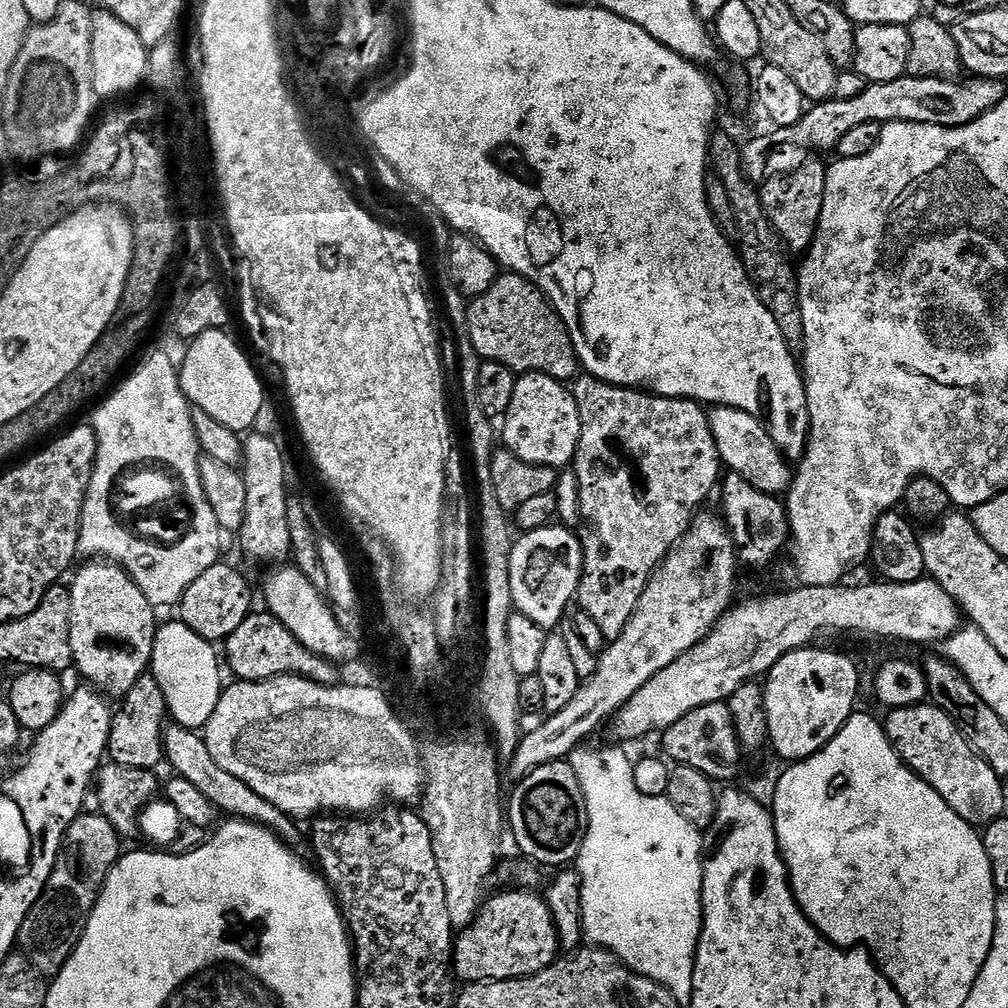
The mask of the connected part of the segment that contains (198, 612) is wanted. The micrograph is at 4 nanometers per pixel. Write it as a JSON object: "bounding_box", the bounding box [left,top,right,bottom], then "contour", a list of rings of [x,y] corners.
{"bounding_box":[178,562,254,642],"contour":[[[217,562],[210,566],[210,570],[206,570],[206,574],[200,575],[195,582],[190,582],[178,605],[179,619],[190,626],[194,634],[213,642],[224,642],[254,612],[252,588],[248,585],[247,578],[238,569],[224,563]]]}

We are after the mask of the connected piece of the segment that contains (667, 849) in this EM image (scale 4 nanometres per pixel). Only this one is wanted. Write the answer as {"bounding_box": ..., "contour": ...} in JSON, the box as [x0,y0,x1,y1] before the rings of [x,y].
{"bounding_box":[570,746,706,998],"contour":[[[581,746],[572,753],[570,763],[574,774],[580,783],[584,800],[588,803],[588,832],[584,836],[584,845],[578,857],[578,871],[580,874],[580,897],[582,898],[582,914],[584,915],[584,935],[597,948],[604,948],[613,952],[632,972],[658,982],[670,994],[677,998],[691,997],[694,986],[694,966],[696,965],[696,951],[700,941],[700,931],[704,925],[704,907],[702,906],[702,878],[704,877],[704,858],[706,844],[702,839],[701,829],[690,826],[678,810],[669,802],[667,795],[651,796],[642,794],[638,785],[634,783],[634,764],[628,761],[628,756],[620,748],[588,748]]]}

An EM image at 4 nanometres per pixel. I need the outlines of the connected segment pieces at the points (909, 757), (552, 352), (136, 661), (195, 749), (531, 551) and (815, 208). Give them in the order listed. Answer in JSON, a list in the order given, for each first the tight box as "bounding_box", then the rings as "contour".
[{"bounding_box":[886,702,1005,826],"contour":[[[931,702],[915,704],[909,708],[894,708],[887,713],[886,731],[894,750],[899,754],[904,765],[911,772],[920,775],[929,786],[938,790],[942,798],[946,798],[946,806],[954,810],[963,820],[973,826],[987,826],[990,822],[1001,819],[1004,812],[1004,784],[1005,781],[980,757],[965,736],[960,733],[958,726],[947,716],[942,708],[937,708]]]},{"bounding_box":[468,272,581,382],"contour":[[[516,272],[497,276],[486,294],[475,297],[468,307],[468,336],[481,361],[502,362],[517,374],[548,375],[563,382],[581,375],[580,359],[568,327],[536,285]]]},{"bounding_box":[70,562,158,698],"contour":[[[88,562],[70,583],[70,646],[75,671],[85,676],[87,683],[105,697],[123,698],[150,668],[154,654],[154,638],[158,627],[157,609],[142,594],[126,569],[111,562]]]},{"bounding_box":[162,722,306,849],"contour":[[[175,722],[165,723],[162,729],[162,743],[164,746],[164,759],[167,767],[173,768],[176,776],[186,778],[186,782],[191,782],[221,813],[227,814],[232,818],[251,820],[258,824],[263,824],[265,828],[274,833],[283,844],[289,848],[299,849],[299,844],[305,843],[306,836],[300,833],[300,828],[293,817],[287,816],[278,806],[266,802],[256,791],[250,790],[242,778],[234,778],[234,774],[226,774],[218,762],[214,762],[210,750],[206,750],[206,742],[199,731],[183,728],[181,724]]]},{"bounding_box":[512,526,578,629],"contour":[[[549,526],[523,533],[512,545],[512,607],[515,611],[526,614],[526,618],[530,618],[530,622],[534,622],[539,628],[559,629],[565,619],[564,611],[567,610],[568,603],[577,599],[578,576],[575,571],[572,573],[572,540],[574,544],[574,532],[571,527]]]},{"bounding_box":[760,158,826,253],"contour":[[[812,158],[805,164],[797,166],[793,172],[785,176],[769,175],[760,188],[760,201],[780,236],[780,242],[789,253],[807,253],[808,247],[814,242],[818,222],[822,214],[822,202],[826,198],[826,164],[823,159]]]}]

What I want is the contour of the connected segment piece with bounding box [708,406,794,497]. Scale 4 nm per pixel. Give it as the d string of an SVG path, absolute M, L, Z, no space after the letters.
M716 406L708 412L708 421L714 434L714 442L718 446L721 465L729 473L746 478L750 486L771 496L779 497L787 493L792 487L793 469L778 450L778 446L774 446L770 434L766 434L764 427L753 416L737 408Z

